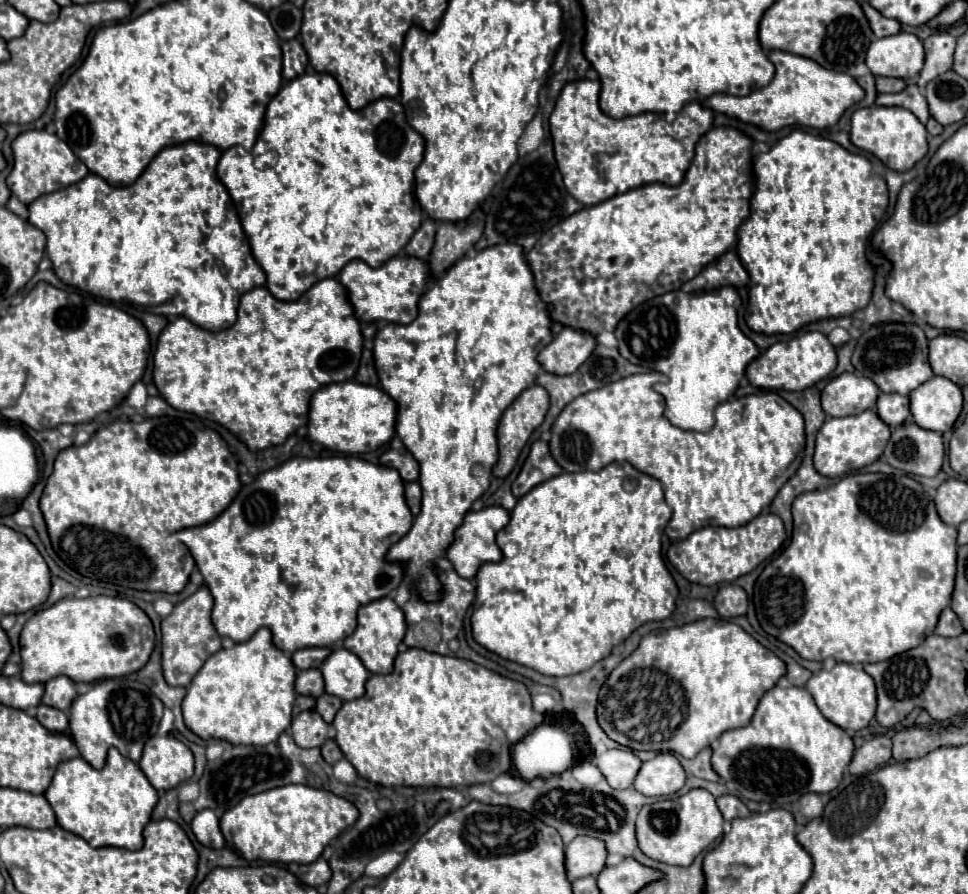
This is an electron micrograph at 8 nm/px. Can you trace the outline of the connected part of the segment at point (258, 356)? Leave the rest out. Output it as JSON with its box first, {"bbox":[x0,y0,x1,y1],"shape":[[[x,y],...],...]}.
{"bbox":[153,278,361,452],"shape":[[[335,278],[313,284],[295,302],[275,300],[267,288],[259,286],[241,296],[239,320],[227,330],[209,332],[187,318],[169,322],[157,340],[153,382],[169,406],[225,426],[255,452],[283,444],[289,434],[307,424],[313,392],[321,386],[345,382],[355,376],[361,358],[361,344],[359,320],[353,314],[345,288]]]}

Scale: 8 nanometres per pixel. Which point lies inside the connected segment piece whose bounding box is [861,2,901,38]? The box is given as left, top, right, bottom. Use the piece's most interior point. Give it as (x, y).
(881, 26)

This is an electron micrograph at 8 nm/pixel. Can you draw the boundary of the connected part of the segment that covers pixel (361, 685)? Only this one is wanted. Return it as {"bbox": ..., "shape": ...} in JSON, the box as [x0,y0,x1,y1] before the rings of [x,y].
{"bbox":[321,648,369,700],"shape":[[[335,648],[321,664],[321,672],[327,694],[339,696],[341,700],[355,700],[365,694],[369,672],[353,652]]]}

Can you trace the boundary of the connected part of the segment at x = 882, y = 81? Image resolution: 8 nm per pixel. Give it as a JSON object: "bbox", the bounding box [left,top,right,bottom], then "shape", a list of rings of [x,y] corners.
{"bbox":[875,78,905,92],"shape":[[[875,78],[877,92],[901,92],[905,88],[905,82],[899,78]]]}

